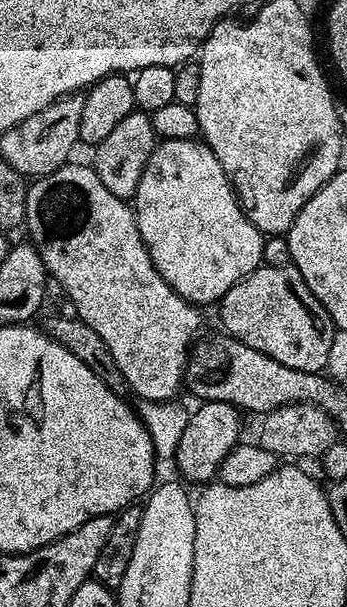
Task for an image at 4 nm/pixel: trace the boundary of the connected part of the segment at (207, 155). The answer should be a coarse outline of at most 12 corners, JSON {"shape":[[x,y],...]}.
{"shape":[[158,142],[135,196],[163,281],[216,304],[265,239],[215,153]]}

